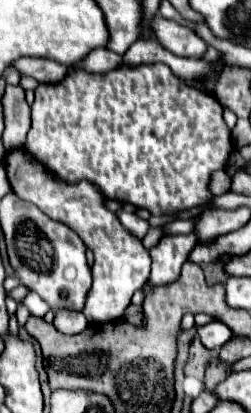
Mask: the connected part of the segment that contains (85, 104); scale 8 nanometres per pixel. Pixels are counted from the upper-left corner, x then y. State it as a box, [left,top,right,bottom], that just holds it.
[24,64,234,216]

